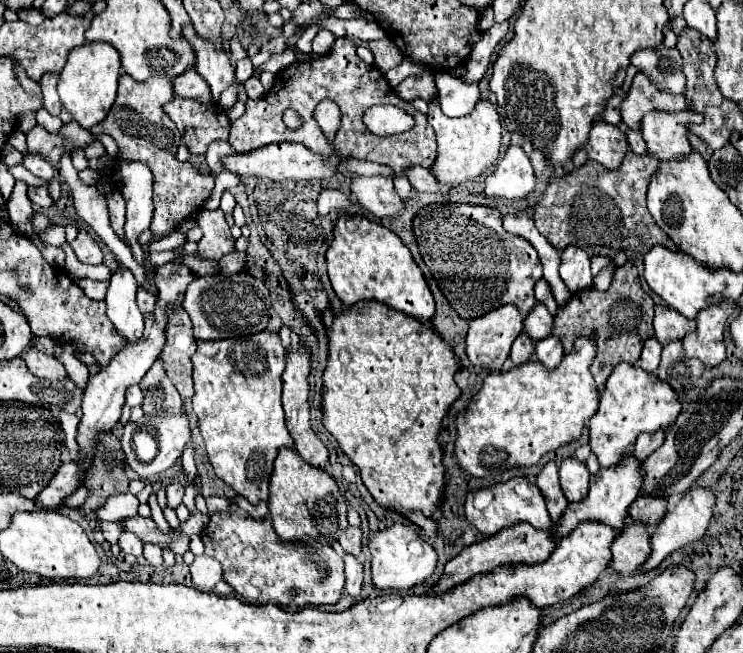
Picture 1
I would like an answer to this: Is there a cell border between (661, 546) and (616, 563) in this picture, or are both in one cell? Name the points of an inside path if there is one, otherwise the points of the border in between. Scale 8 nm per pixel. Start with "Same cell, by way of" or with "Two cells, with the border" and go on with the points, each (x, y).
Two cells, with the border (637, 572), (637, 570), (642, 566), (642, 563), (646, 561), (646, 559), (649, 557), (649, 554), (651, 553), (649, 534), (650, 529)

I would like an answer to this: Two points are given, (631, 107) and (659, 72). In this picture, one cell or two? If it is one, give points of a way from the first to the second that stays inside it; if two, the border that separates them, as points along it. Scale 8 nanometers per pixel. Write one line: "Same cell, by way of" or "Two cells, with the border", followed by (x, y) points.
Two cells, with the border (639, 72), (644, 73), (658, 89), (672, 95), (685, 96)

